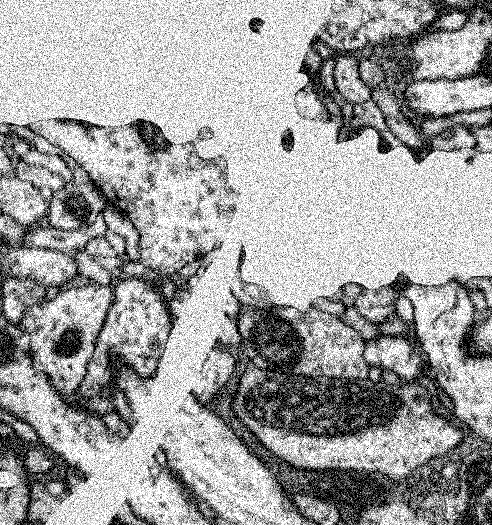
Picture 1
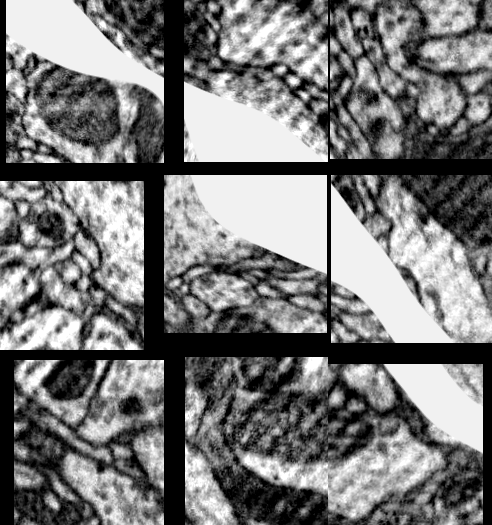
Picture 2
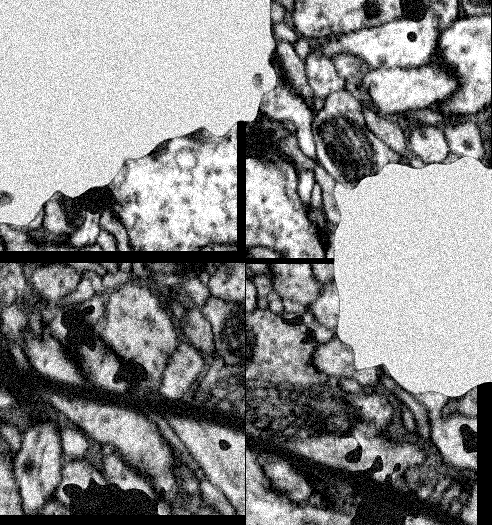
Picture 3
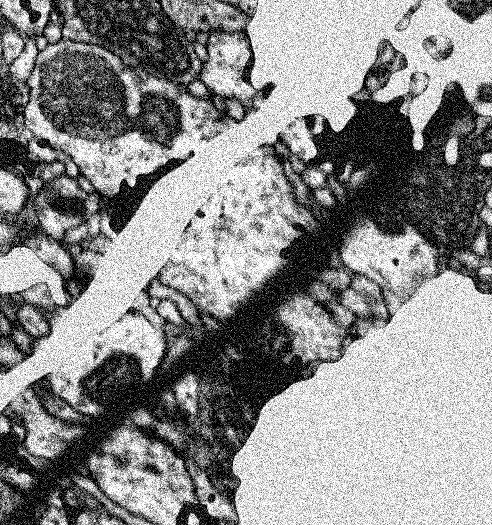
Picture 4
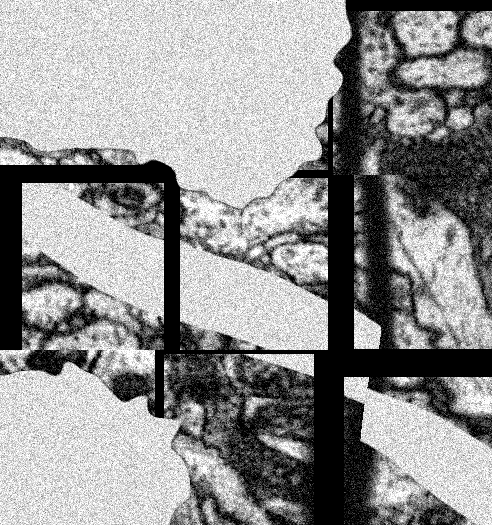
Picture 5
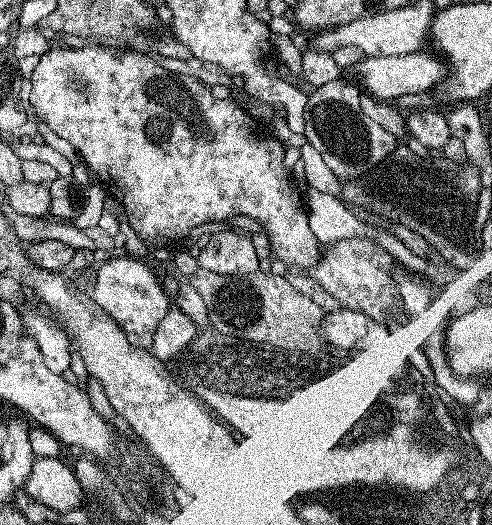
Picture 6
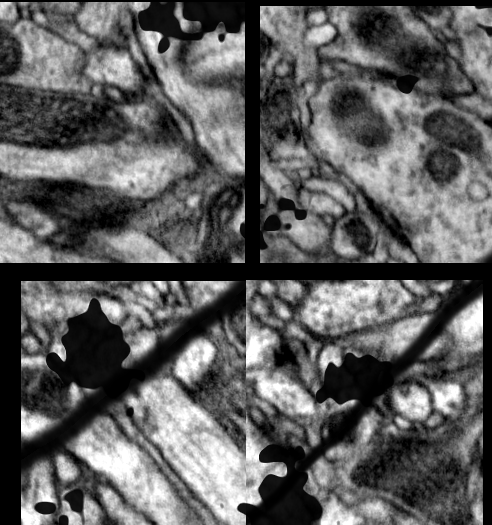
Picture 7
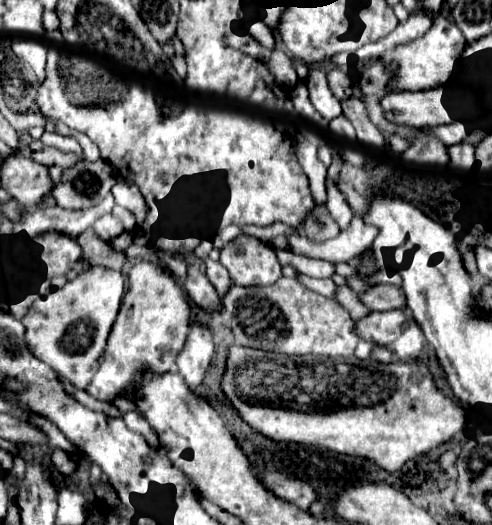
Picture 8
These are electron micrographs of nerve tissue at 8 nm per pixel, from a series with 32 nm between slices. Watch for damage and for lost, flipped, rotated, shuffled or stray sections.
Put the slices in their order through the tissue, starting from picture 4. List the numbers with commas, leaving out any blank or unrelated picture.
4, 5, 2, 8, 1, 7, 3, 6

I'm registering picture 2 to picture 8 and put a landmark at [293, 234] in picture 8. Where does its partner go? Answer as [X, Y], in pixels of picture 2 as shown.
[261, 265]

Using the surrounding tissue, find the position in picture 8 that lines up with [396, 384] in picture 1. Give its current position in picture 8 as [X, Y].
[388, 360]

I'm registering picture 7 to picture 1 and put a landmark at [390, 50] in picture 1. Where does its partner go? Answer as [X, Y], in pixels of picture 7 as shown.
[370, 335]

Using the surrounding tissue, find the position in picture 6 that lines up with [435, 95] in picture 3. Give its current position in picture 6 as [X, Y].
[432, 80]

